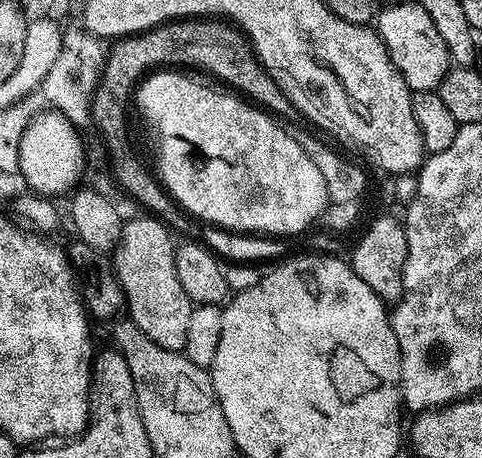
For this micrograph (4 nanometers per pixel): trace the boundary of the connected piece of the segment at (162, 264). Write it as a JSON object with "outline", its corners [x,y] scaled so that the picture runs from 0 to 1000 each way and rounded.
{"outline":[[[293,469],[295,474],[278,474],[263,480],[257,489],[253,504],[253,522],[245,533],[243,541],[237,544],[232,552],[232,576],[237,583],[237,594],[245,598],[245,614],[253,622],[253,646],[257,651],[259,672],[266,677],[268,699],[282,705],[282,714],[290,714],[290,723],[299,723],[299,731],[307,731],[307,740],[315,740],[315,749],[324,749],[324,758],[334,762],[346,762],[359,771],[378,771],[384,764],[386,751],[390,749],[390,697],[398,697],[398,679],[402,677],[402,666],[390,653],[390,644],[378,627],[373,627],[373,614],[365,600],[365,574],[361,572],[361,548],[365,541],[365,526],[353,520],[353,509],[342,500],[338,485],[330,476],[317,469]]]}

